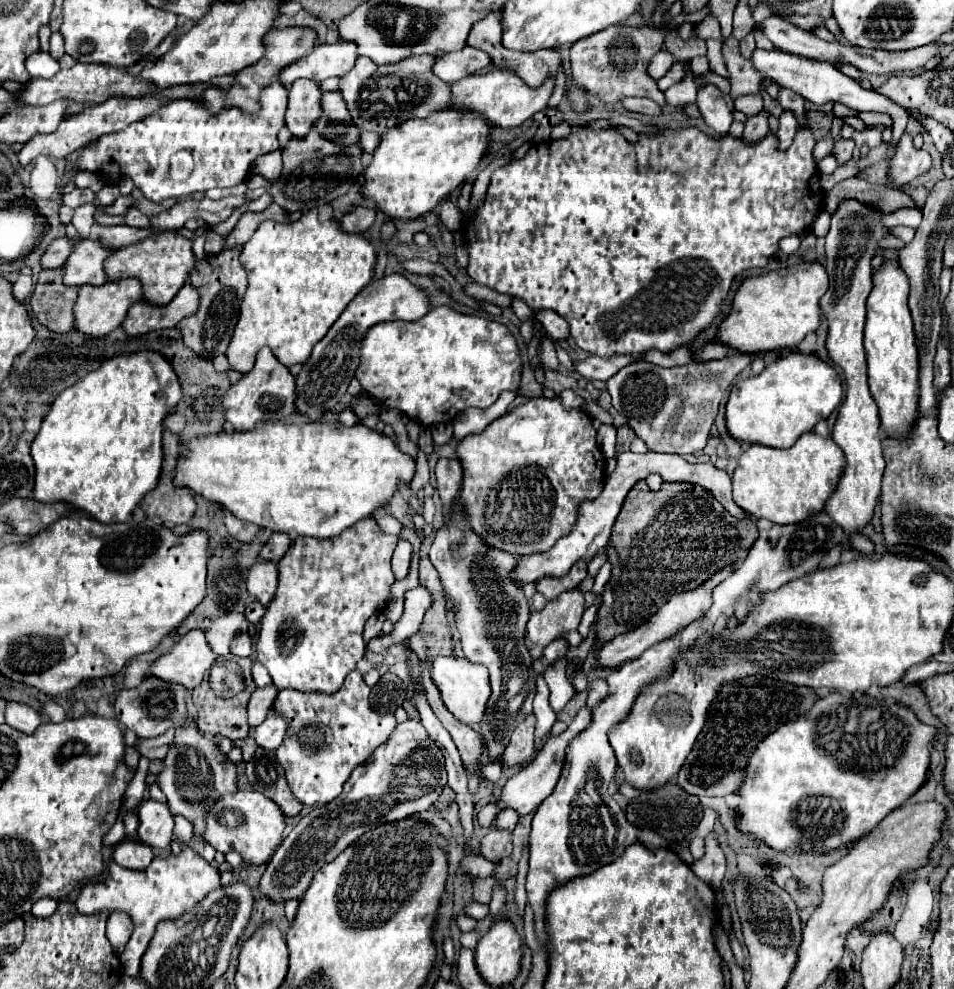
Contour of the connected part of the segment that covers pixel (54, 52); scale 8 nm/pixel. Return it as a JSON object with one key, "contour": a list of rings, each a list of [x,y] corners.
{"contour":[[[52,33],[50,37],[50,51],[48,51],[54,59],[60,59],[64,55],[64,39],[60,33]]]}

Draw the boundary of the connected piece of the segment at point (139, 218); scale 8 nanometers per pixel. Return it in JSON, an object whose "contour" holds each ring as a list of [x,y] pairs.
{"contour":[[[128,209],[128,215],[126,215],[126,225],[130,227],[150,227],[150,217],[146,217],[144,213],[140,213],[138,209]]]}

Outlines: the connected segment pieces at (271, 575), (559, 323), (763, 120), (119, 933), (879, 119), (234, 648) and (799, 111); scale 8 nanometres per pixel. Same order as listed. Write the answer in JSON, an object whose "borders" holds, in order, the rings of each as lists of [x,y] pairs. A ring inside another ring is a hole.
{"borders":[[[[260,561],[260,563],[254,563],[254,567],[250,567],[248,579],[246,579],[246,589],[258,603],[262,603],[266,607],[266,603],[272,601],[276,587],[278,587],[276,563]]],[[[540,311],[536,313],[538,321],[544,325],[544,329],[548,331],[548,335],[556,341],[562,341],[562,339],[568,339],[570,335],[570,325],[566,323],[566,319],[562,319],[558,313],[554,311]]],[[[762,111],[760,115],[756,117],[748,117],[748,121],[744,123],[744,135],[742,135],[742,141],[746,143],[758,143],[766,137],[768,133],[768,113]]],[[[114,911],[114,915],[110,915],[110,919],[108,919],[106,937],[108,937],[108,941],[110,941],[110,945],[114,947],[116,953],[120,953],[124,949],[124,945],[128,943],[130,931],[132,931],[130,917],[122,915],[120,911]]],[[[860,111],[858,117],[860,117],[866,125],[880,125],[880,123],[886,125],[886,127],[892,125],[892,119],[890,119],[886,113],[878,113],[878,111],[876,111],[876,113],[874,113],[874,111],[870,111],[870,113],[868,113],[868,111]]],[[[242,633],[238,635],[232,645],[230,645],[230,653],[232,655],[238,655],[238,657],[250,657],[254,653],[254,647],[252,647],[252,637],[248,633]]],[[[780,89],[778,103],[782,105],[782,109],[794,111],[800,129],[808,127],[808,119],[806,119],[806,109],[804,109],[804,99],[802,99],[802,97],[798,97],[798,95],[796,95],[794,91],[790,91],[790,89]]]]}

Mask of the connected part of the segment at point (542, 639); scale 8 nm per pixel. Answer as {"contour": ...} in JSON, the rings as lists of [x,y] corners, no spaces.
{"contour":[[[572,589],[572,591],[566,591],[562,593],[556,601],[550,601],[546,603],[546,607],[542,611],[532,611],[528,623],[526,623],[526,647],[532,655],[532,659],[538,659],[544,651],[544,647],[558,639],[560,633],[564,631],[576,631],[578,625],[580,625],[580,619],[582,619],[582,613],[584,613],[584,593],[578,591],[578,589]]]}

